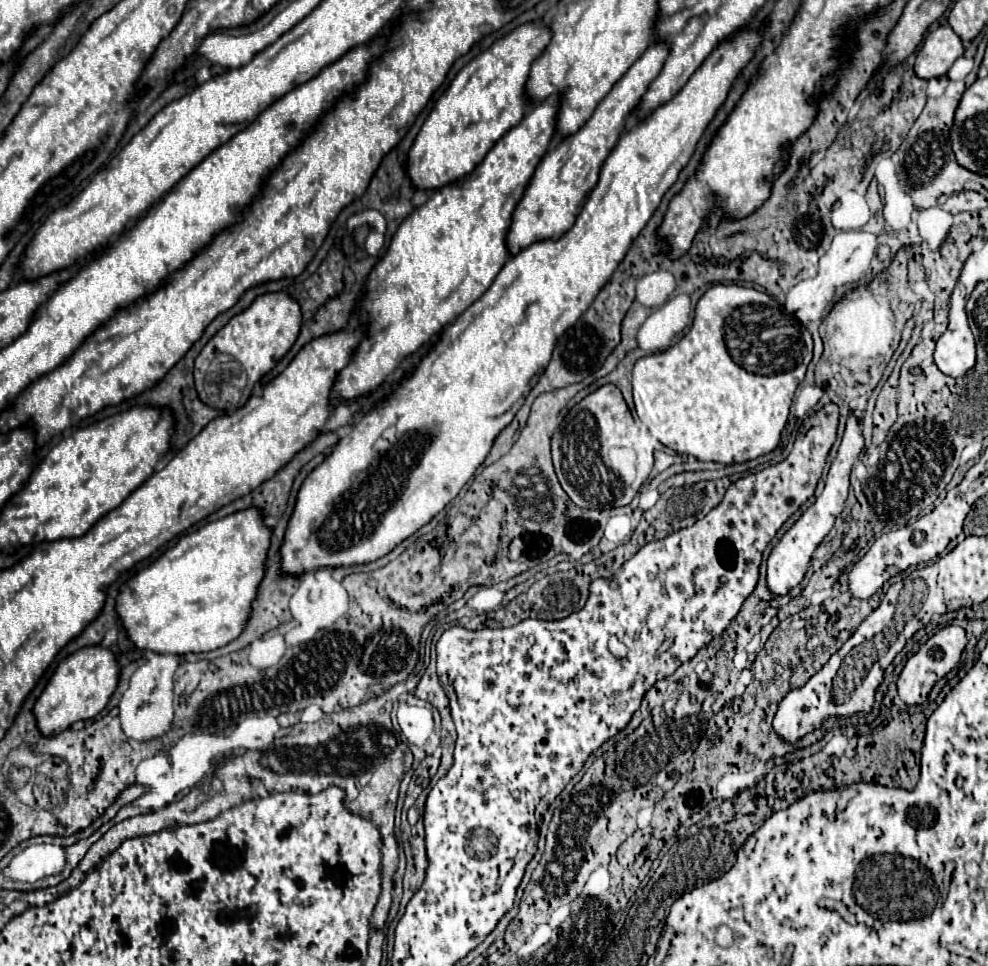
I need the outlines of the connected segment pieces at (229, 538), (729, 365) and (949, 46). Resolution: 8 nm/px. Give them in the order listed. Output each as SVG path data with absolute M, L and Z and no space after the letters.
M258 507L226 515L224 519L206 523L200 529L180 537L178 545L170 547L160 559L142 569L120 589L116 611L134 645L142 651L186 655L214 651L232 643L246 627L258 585L266 575L270 537L272 529L266 527L262 511Z
M714 285L710 287L700 301L696 303L696 317L694 323L690 327L690 331L672 347L668 347L664 353L654 353L654 355L646 355L642 359L636 361L634 371L632 371L632 393L634 393L634 409L638 419L648 427L648 431L652 433L652 437L656 437L662 445L666 445L672 451L684 453L684 455L692 455L700 461L716 461L722 465L730 465L730 463L742 463L748 459L756 459L760 455L766 455L770 451L776 449L778 439L780 439L780 431L786 425L788 419L788 411L790 411L790 403L794 397L796 387L804 381L804 373L806 367L812 359L812 337L808 333L808 329L792 315L784 309L784 305L780 305L776 299L772 299L768 293L764 291L756 291L752 287L740 287L740 285Z
M940 25L928 33L924 45L916 53L914 71L922 79L942 77L948 73L952 63L962 57L964 47L960 37L952 31L950 25Z

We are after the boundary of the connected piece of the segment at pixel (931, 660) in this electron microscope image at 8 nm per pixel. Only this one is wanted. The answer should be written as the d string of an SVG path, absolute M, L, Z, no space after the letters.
M948 625L948 627L944 627L942 631L938 631L934 637L930 637L930 639L918 649L918 653L912 655L912 657L906 661L906 665L904 665L904 669L902 669L900 677L898 677L898 695L900 695L900 699L902 699L906 705L918 705L918 703L926 701L926 697L928 697L928 693L932 691L934 683L940 681L944 675L948 675L948 673L958 665L966 643L968 643L966 631L964 631L962 627L958 627L958 625Z

